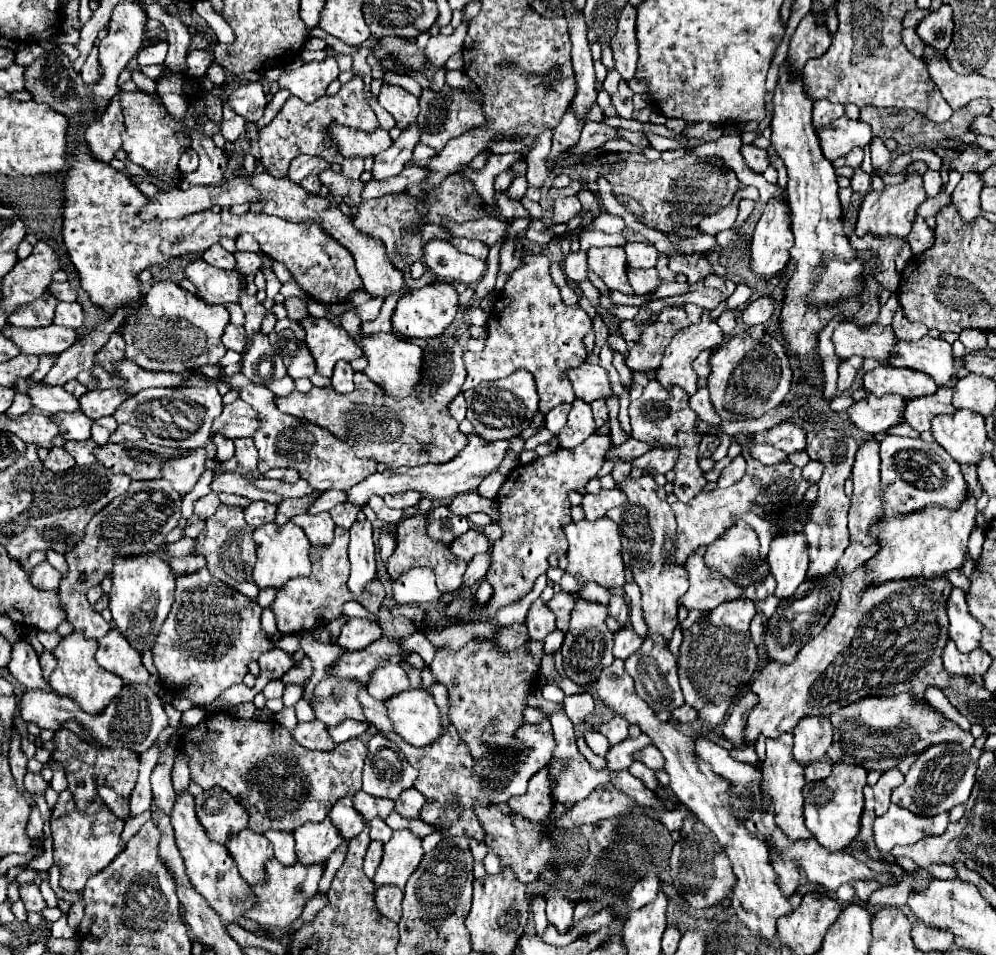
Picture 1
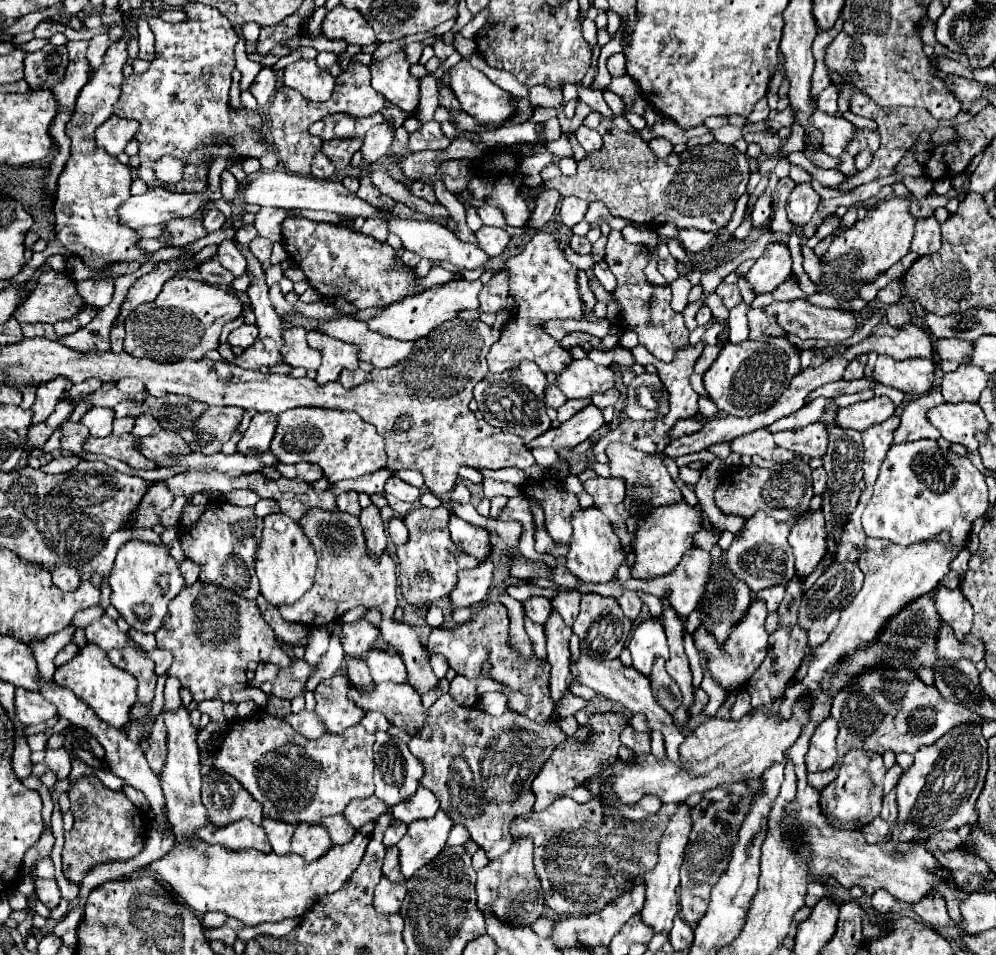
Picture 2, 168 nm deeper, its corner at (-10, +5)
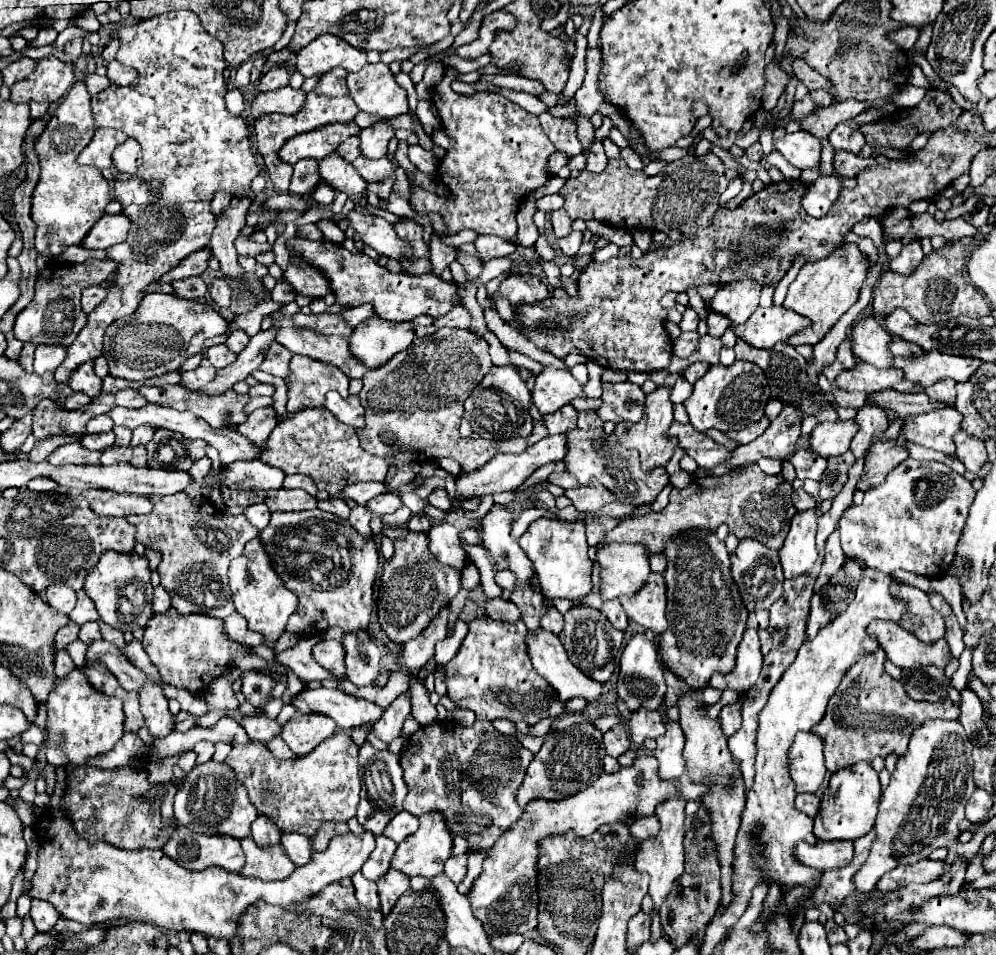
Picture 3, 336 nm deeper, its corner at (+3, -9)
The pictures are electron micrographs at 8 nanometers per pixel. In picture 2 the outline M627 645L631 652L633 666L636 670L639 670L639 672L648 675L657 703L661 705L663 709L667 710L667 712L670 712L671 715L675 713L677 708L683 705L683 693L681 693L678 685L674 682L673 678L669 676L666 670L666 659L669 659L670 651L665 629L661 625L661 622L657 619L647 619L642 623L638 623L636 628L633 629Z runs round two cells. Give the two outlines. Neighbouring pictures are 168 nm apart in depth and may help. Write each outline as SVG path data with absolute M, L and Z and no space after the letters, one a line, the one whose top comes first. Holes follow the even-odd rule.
M647 619L638 623L628 639L633 666L639 672L650 675L656 656L669 659L669 645L665 629L659 620Z
M656 656L648 677L657 703L671 715L675 713L683 705L683 693L666 670L666 659Z

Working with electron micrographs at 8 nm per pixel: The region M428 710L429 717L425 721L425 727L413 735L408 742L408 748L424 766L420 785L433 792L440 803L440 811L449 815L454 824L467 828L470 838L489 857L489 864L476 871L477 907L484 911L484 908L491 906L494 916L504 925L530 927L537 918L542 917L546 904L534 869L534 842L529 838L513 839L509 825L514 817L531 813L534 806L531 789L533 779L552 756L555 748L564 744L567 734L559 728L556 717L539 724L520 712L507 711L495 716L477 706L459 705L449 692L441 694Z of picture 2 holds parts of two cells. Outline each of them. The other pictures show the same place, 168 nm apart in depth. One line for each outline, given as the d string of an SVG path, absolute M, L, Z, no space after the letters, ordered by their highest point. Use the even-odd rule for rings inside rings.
M449 692L441 694L428 710L429 717L425 721L425 727L408 742L409 750L424 766L420 785L433 792L440 803L440 811L449 815L454 824L467 828L470 838L484 850L490 861L501 858L512 848L514 842L509 831L510 822L516 816L531 813L534 806L531 789L533 779L552 756L555 748L564 744L567 734L559 728L556 717L539 724L520 712L507 711L495 716L477 706L459 705Z
M529 838L514 839L501 858L489 861L480 871L476 871L477 907L481 911L491 906L494 916L504 925L530 927L537 918L542 917L545 898L534 869L534 842Z

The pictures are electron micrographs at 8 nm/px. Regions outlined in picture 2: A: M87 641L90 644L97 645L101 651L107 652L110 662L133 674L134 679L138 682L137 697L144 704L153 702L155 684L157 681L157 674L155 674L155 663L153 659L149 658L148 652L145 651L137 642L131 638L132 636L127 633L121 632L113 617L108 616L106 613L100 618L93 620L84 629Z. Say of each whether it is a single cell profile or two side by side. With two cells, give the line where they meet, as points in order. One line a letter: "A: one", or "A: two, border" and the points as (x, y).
A: two, border (128, 635), (120, 647), (114, 647), (107, 653)

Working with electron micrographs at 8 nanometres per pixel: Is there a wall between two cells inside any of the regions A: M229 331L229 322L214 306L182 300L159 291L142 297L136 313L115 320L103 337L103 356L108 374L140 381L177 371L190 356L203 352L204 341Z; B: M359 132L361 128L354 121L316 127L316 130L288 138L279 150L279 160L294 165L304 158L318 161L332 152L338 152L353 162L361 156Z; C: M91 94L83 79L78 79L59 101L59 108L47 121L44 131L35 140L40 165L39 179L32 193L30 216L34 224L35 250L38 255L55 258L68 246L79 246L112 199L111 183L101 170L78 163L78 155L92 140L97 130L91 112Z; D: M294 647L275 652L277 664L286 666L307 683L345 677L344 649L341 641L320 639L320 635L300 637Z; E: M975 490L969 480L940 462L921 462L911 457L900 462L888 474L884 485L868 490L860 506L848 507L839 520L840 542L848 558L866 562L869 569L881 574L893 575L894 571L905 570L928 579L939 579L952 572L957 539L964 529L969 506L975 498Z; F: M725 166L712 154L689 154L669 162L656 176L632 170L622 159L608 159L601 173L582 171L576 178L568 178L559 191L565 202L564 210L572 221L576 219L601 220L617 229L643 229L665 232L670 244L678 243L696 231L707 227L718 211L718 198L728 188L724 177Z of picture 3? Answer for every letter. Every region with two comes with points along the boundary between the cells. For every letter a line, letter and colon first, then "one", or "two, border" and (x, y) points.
A: one
B: two, border (358, 135), (352, 134), (349, 136), (335, 151)
C: one
D: two, border (320, 640), (311, 648), (311, 655), (322, 668), (334, 677)
E: one
F: one

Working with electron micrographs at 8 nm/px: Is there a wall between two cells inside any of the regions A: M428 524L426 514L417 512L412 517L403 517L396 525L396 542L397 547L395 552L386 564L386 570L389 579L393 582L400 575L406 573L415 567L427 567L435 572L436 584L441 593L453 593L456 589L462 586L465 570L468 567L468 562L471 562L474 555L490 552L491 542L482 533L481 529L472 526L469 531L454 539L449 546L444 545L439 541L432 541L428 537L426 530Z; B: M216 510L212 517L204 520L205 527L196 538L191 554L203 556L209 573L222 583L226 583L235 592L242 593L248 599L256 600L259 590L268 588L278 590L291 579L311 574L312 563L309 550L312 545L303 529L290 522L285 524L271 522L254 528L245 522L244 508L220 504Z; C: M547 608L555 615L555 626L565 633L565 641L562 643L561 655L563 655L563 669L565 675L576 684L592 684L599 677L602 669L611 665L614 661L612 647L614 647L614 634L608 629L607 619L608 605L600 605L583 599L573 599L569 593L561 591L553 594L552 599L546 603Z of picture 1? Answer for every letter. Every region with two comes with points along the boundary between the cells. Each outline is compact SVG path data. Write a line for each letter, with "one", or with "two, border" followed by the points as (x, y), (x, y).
A: two, border (449, 546), (448, 548), (456, 556), (467, 562)
B: two, border (254, 528), (251, 536), (255, 545), (255, 560), (251, 575), (254, 583), (260, 589)
C: two, border (575, 601), (570, 611), (566, 634)

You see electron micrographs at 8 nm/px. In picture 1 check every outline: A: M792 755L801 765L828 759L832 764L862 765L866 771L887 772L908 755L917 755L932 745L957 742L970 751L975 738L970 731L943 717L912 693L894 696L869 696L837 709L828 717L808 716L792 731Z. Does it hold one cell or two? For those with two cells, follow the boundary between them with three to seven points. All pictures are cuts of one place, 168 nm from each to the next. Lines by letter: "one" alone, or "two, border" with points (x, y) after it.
A: two, border (828, 717), (832, 736), (831, 743), (825, 753), (826, 758)

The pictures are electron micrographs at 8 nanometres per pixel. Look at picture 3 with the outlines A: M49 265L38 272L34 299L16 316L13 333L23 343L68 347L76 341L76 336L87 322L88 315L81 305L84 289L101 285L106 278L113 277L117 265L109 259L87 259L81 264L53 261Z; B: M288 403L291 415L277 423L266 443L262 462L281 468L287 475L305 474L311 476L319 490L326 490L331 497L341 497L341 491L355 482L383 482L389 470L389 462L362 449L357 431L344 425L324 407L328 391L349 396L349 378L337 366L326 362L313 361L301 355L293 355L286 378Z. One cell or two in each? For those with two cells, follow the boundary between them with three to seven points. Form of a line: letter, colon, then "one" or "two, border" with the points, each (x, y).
A: one
B: two, border (322, 408), (303, 409), (291, 415)

